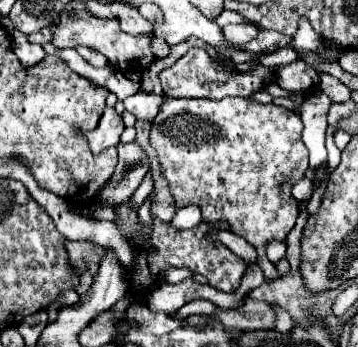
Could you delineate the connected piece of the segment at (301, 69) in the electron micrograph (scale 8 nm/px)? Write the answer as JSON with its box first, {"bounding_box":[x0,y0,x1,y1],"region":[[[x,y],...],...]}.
{"bounding_box":[277,60,319,92],"region":[[[295,60],[293,64],[277,68],[277,84],[289,92],[309,92],[319,84],[319,74],[305,64],[303,60]]]}

